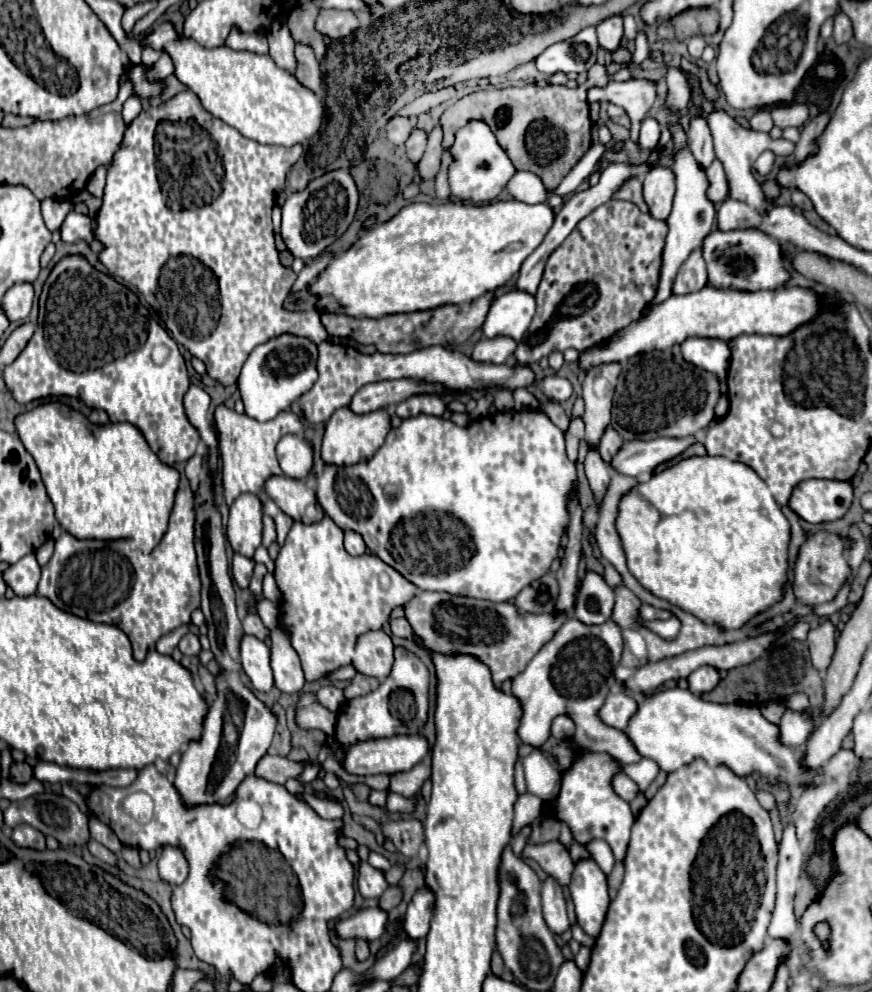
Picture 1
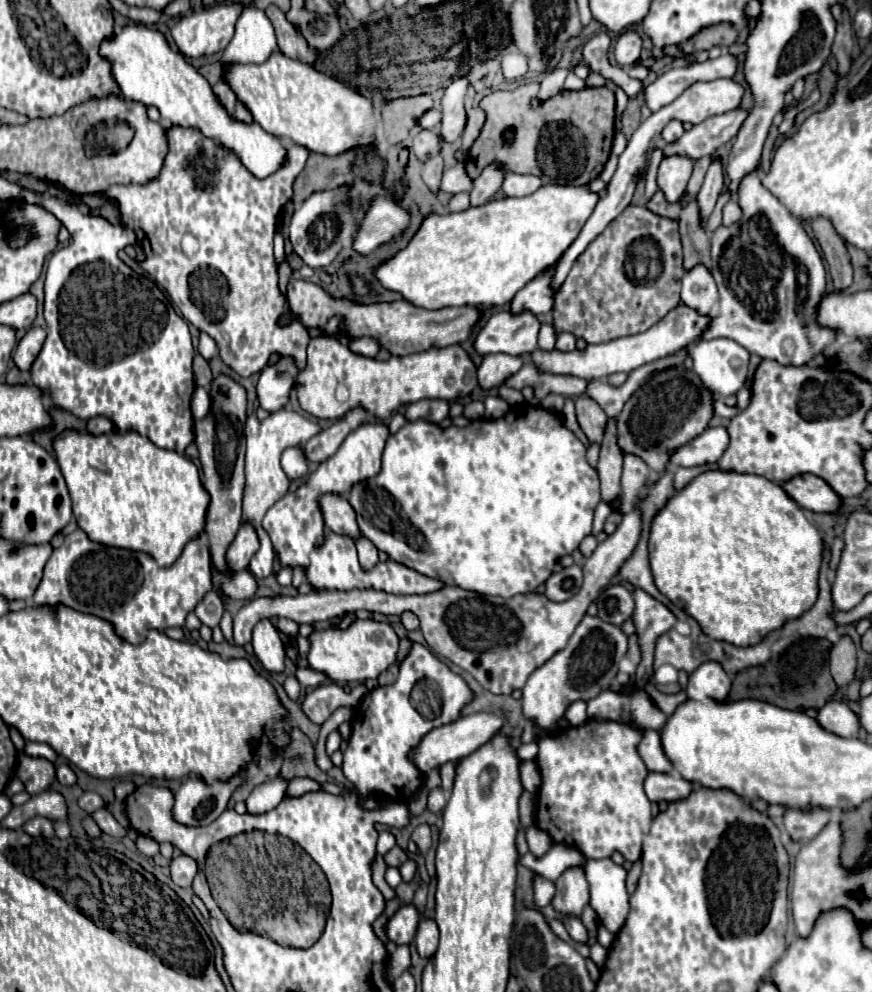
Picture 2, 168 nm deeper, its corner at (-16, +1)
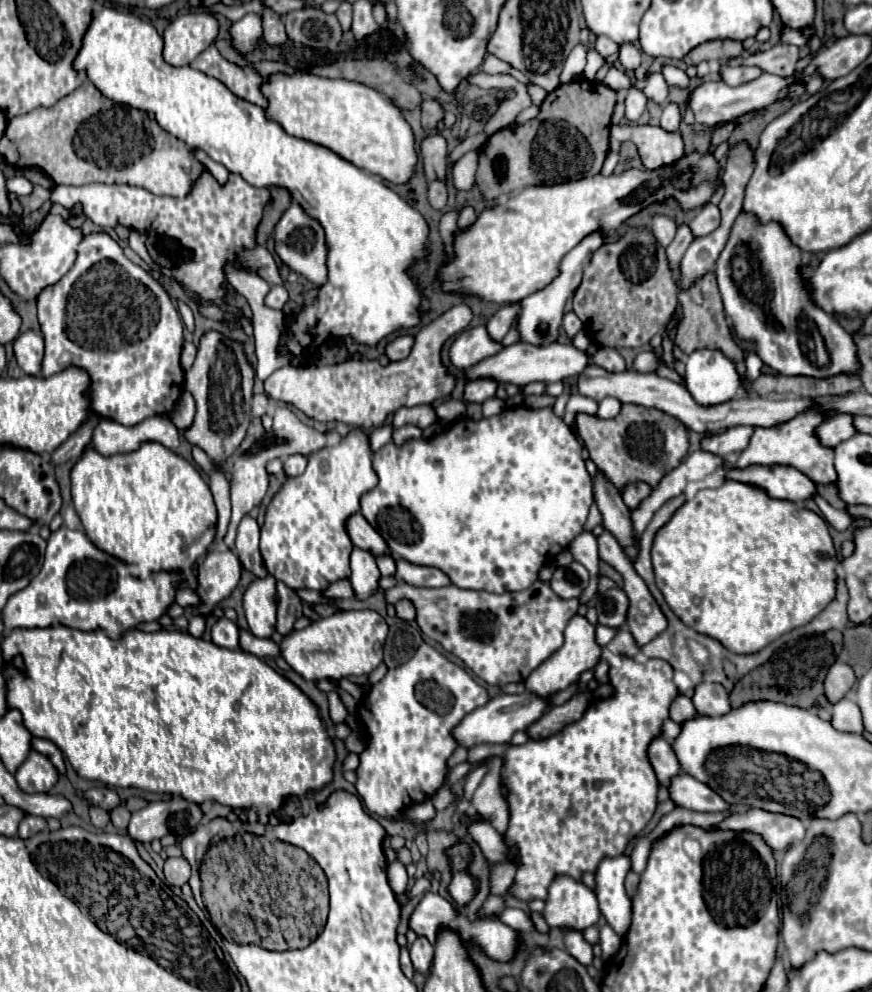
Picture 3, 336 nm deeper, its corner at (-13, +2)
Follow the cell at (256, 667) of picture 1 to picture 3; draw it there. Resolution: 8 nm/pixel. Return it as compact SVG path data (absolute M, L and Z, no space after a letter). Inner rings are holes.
M267 576L263 580L255 580L245 596L243 608L249 622L251 634L257 638L271 638L275 632L275 578Z

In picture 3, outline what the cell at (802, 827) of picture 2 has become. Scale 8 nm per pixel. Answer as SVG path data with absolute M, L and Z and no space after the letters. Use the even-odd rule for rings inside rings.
M749 808L745 814L733 814L717 828L757 832L773 850L783 850L805 838L805 824L799 818L787 814L769 814L767 810L757 808Z

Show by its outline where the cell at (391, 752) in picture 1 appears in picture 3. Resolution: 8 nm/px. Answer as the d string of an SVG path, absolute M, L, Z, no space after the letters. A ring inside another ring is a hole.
M523 692L523 694L499 694L491 698L485 706L479 706L477 710L469 712L455 728L453 728L453 740L457 746L473 748L477 744L509 744L511 736L519 730L525 730L529 724L533 724L543 712L547 710L547 702L541 700L535 694Z

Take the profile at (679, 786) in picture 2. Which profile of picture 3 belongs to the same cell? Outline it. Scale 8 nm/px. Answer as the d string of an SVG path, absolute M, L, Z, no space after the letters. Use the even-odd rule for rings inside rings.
M677 774L669 784L669 798L675 806L695 812L721 812L727 810L727 802L703 782L697 782L689 774Z

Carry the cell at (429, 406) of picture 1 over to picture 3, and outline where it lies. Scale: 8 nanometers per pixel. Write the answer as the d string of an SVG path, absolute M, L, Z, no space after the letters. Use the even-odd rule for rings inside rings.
M413 406L413 408L401 408L395 412L393 428L401 428L405 424L417 424L419 428L427 428L437 420L437 414L433 406Z

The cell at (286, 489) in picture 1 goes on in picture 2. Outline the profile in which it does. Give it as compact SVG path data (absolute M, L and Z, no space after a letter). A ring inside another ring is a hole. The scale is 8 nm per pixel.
M324 495L324 499L320 499L320 505L324 511L324 523L330 531L348 535L354 541L362 537L362 531L358 529L358 523L356 523L356 513L346 497Z

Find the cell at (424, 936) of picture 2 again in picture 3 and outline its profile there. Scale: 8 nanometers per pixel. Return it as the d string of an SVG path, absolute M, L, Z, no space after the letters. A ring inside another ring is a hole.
M417 936L417 940L409 948L409 954L411 954L411 962L417 972L429 972L435 948L425 936Z

